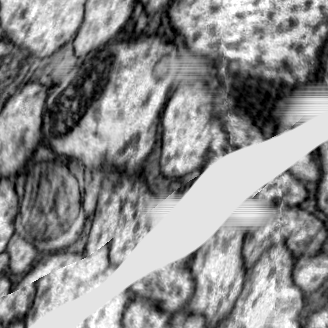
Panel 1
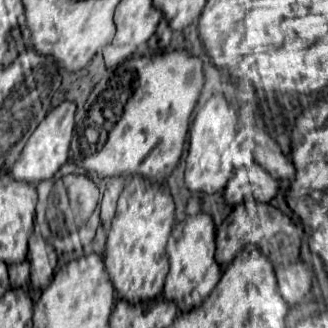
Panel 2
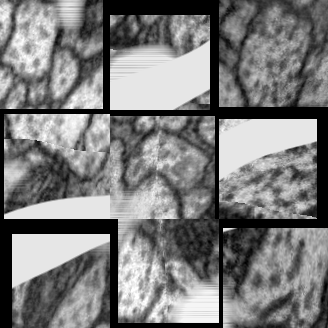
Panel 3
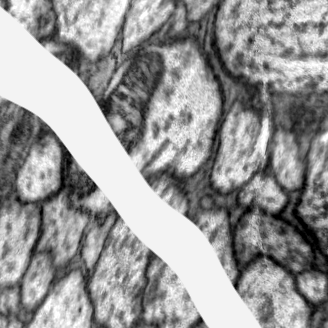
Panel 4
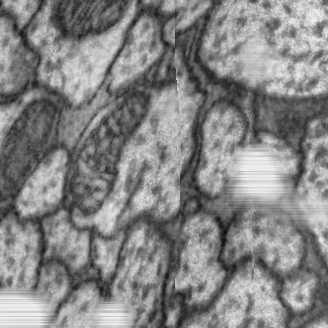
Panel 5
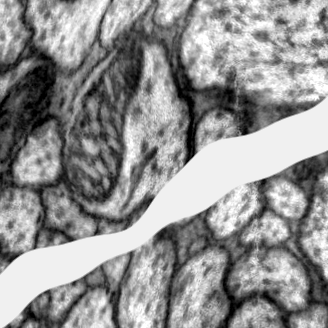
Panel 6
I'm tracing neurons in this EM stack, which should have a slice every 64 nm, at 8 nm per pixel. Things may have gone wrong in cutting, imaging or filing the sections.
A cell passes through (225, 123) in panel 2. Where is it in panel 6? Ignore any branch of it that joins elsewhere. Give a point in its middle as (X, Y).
(236, 201)

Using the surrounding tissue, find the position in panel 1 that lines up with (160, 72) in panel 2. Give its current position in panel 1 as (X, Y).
(138, 61)

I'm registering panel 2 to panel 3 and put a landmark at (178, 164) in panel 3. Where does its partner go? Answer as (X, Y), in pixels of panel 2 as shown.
(273, 244)

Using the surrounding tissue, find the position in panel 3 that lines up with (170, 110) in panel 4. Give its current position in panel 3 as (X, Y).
(277, 270)

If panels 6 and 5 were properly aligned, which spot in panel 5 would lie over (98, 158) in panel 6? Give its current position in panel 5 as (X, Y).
(96, 184)

